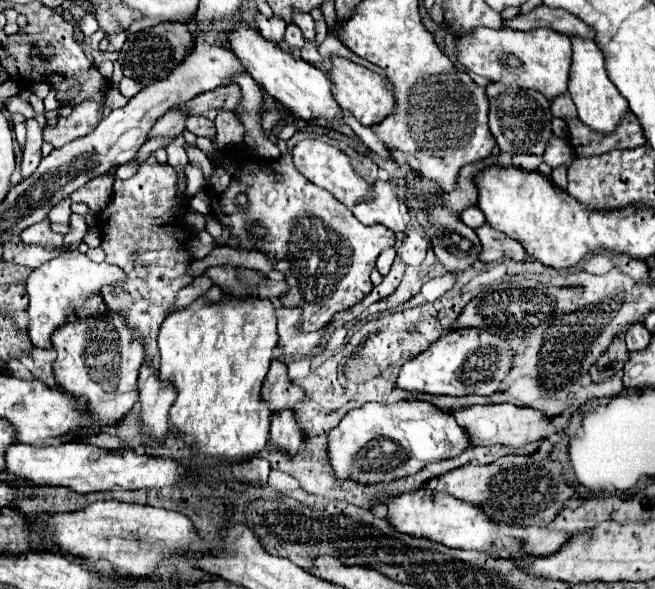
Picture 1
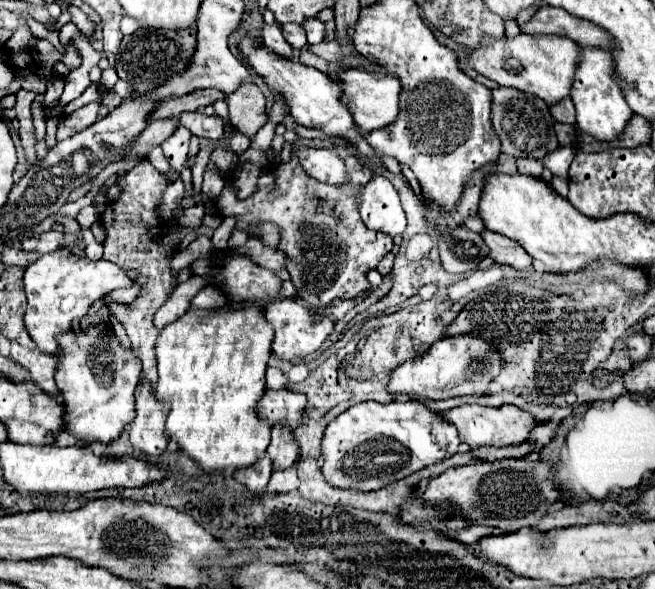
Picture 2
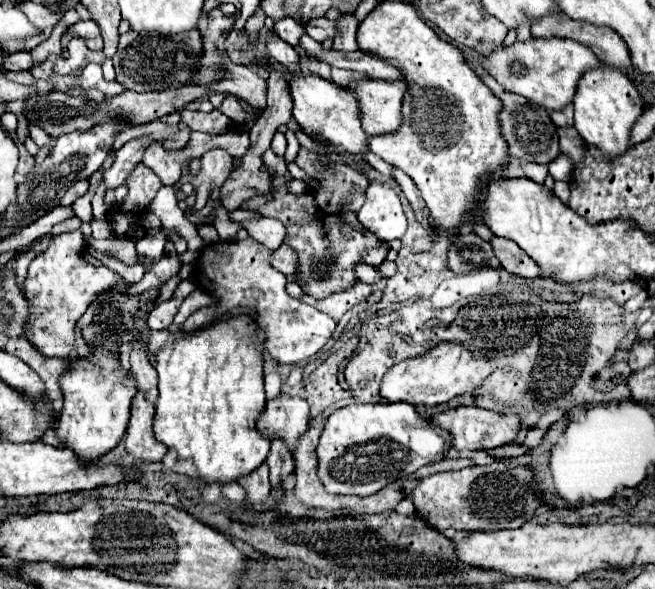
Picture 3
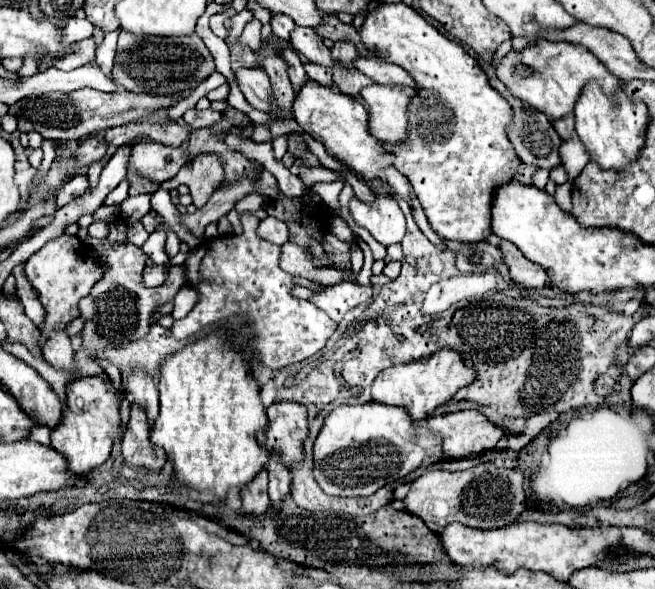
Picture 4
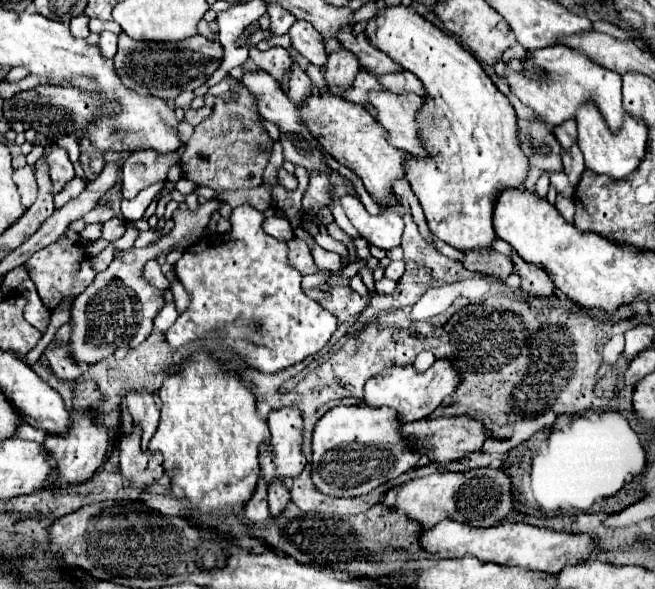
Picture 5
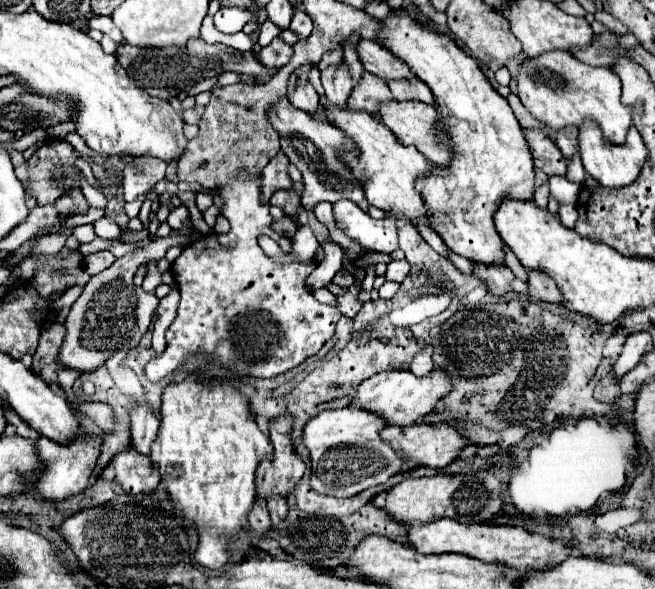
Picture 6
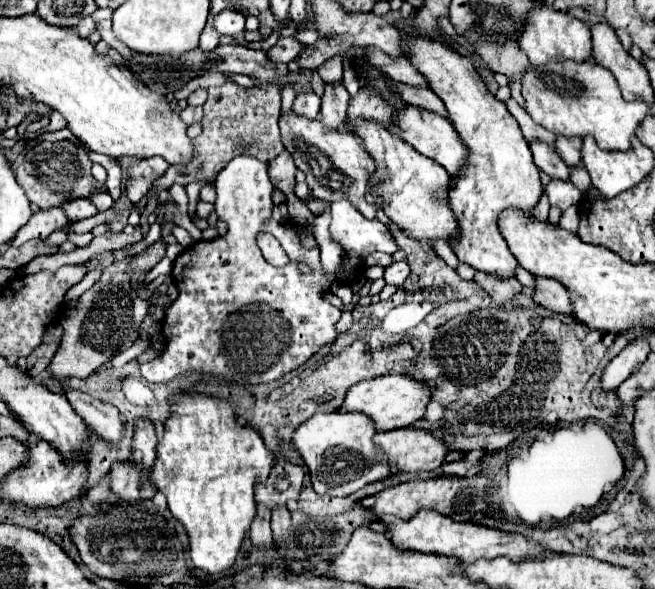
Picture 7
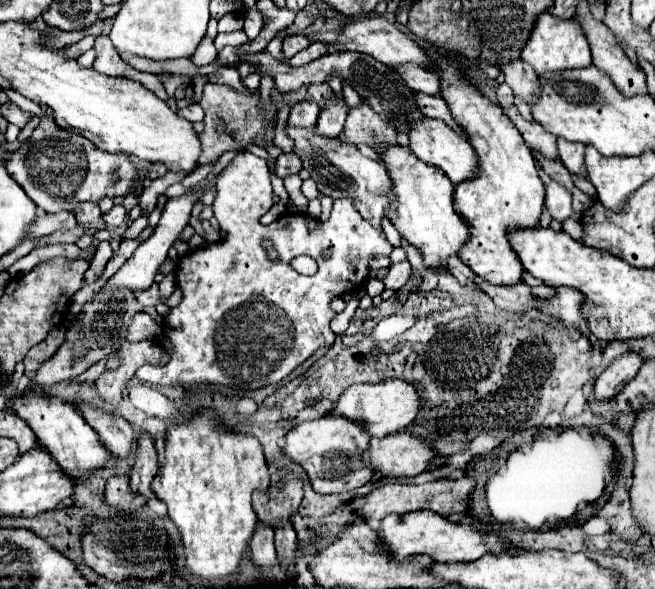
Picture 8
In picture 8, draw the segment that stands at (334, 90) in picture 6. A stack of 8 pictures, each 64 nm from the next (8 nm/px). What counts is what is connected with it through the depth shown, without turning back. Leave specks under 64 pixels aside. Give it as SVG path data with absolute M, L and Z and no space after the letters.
M336 94L326 96L326 106L318 116L318 130L326 138L338 138L342 132L346 114L348 114L348 104L344 98L338 98Z

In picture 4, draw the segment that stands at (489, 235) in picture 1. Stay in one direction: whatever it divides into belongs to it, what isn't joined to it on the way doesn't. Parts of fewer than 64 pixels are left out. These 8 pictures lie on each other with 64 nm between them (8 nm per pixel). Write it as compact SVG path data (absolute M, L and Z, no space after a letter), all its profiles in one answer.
M502 240L498 244L498 248L506 260L506 266L510 270L510 278L514 282L524 284L526 288L544 288L550 284L546 272L538 264L530 262L524 254L520 254L520 250L512 242Z

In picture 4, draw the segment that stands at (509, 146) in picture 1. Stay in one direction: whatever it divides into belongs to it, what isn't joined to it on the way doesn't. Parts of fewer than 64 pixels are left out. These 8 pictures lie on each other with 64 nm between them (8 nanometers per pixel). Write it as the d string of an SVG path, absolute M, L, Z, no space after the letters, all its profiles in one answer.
M506 96L506 100L514 112L512 126L508 128L508 138L516 150L516 156L524 164L532 164L536 168L550 170L558 166L558 146L562 140L552 128L548 116L536 112L534 108L528 108L528 104L514 96Z

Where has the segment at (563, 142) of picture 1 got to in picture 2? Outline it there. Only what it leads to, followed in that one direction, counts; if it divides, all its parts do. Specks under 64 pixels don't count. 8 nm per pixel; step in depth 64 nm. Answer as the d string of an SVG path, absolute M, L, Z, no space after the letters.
M558 146L556 152L550 152L548 156L544 156L544 166L552 170L554 176L560 176L560 178L568 178L568 168L574 160L574 148L570 146Z

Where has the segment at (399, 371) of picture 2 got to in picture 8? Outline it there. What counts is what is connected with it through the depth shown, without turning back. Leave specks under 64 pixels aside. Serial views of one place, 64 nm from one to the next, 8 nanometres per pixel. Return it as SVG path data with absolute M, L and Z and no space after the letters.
M388 380L380 384L354 384L340 396L336 408L332 410L332 414L362 422L364 428L376 438L402 432L416 420L418 412L420 412L420 396L416 396L416 390L404 380Z

